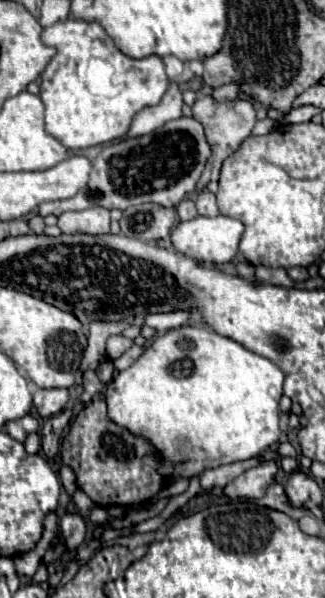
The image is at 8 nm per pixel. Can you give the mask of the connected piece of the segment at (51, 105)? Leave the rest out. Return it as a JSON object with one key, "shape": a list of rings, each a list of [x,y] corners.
{"shape":[[[77,18],[61,20],[43,30],[41,40],[53,46],[57,54],[43,72],[41,100],[45,104],[45,130],[55,136],[67,148],[89,148],[95,144],[105,144],[123,138],[135,118],[135,114],[151,104],[157,104],[167,90],[169,78],[165,74],[163,60],[159,56],[147,56],[141,60],[121,54],[107,32],[97,22],[83,22]]]}

